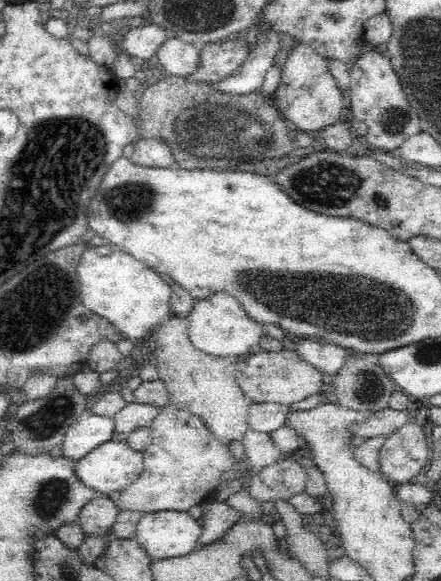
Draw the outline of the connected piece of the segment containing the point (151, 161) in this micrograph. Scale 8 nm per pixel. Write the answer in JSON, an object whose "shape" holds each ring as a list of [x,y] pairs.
{"shape":[[[140,138],[134,142],[134,153],[130,156],[133,164],[145,168],[171,168],[179,169],[178,162],[170,153],[169,147],[162,138]]]}

